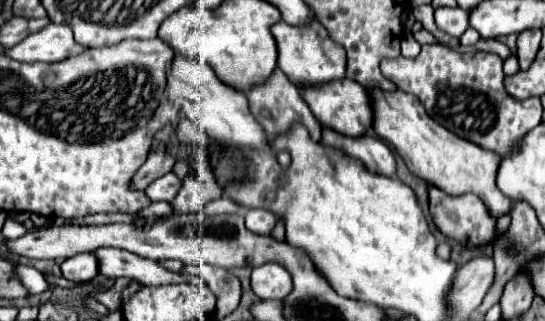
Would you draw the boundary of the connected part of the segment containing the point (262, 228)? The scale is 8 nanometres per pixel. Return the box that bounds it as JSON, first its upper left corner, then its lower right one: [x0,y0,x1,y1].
[245,208,277,234]

